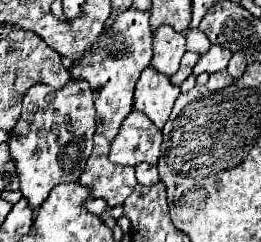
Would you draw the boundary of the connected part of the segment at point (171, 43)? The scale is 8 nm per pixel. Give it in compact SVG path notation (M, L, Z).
M161 25L153 33L153 59L151 67L165 73L167 77L175 75L179 61L185 53L185 35L173 31L169 25Z

